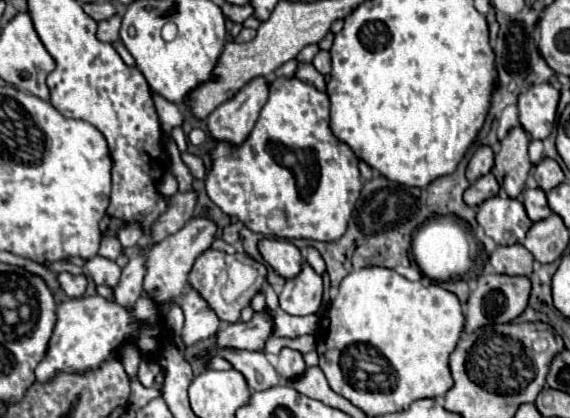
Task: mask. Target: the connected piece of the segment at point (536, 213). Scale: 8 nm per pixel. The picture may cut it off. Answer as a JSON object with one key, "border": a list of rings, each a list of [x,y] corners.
{"border":[[[525,189],[523,191],[523,205],[531,221],[541,221],[551,215],[551,209],[547,205],[547,197],[543,189]]]}

